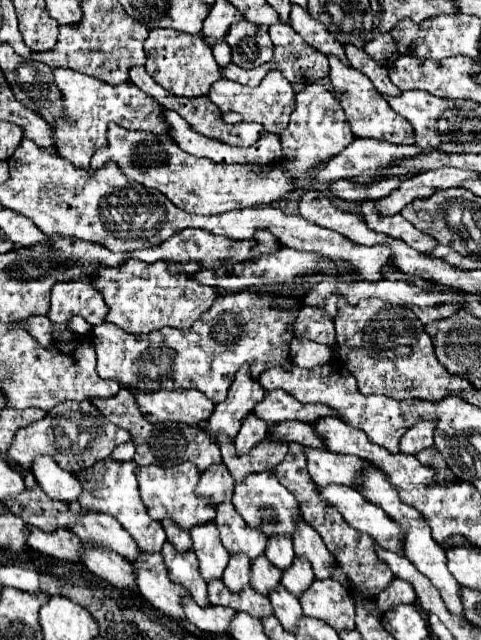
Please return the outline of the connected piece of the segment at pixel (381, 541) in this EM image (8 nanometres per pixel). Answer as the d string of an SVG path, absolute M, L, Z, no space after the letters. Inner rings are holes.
M336 483L318 487L318 491L322 499L336 507L354 529L368 533L380 547L402 555L402 529L378 505L366 501L356 489L340 487Z

